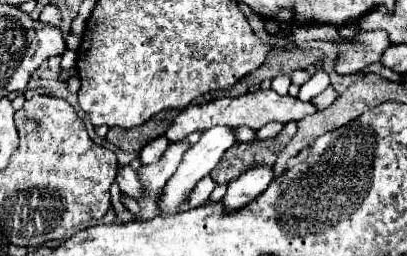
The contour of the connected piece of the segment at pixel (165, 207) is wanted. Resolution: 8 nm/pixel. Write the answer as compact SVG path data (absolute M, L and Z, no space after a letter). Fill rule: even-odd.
M213 126L213 128L205 130L203 136L201 136L201 140L199 140L197 144L193 144L193 146L185 152L183 162L179 164L177 172L175 172L175 174L171 176L171 180L167 182L165 192L163 192L163 196L161 196L161 202L159 202L161 214L175 214L177 210L181 210L181 206L183 206L183 202L185 202L185 198L187 198L187 192L219 164L223 152L229 150L235 142L237 142L237 138L235 138L233 128L227 128L227 126Z

